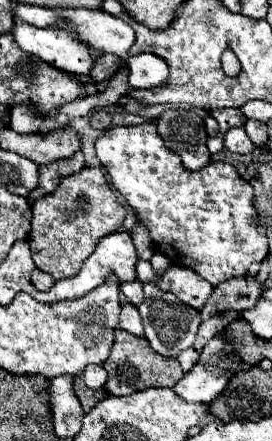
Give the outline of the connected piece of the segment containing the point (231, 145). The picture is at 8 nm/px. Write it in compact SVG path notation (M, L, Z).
M243 126L229 128L223 136L223 144L229 152L235 152L235 154L251 154L255 150L255 144L249 140Z

